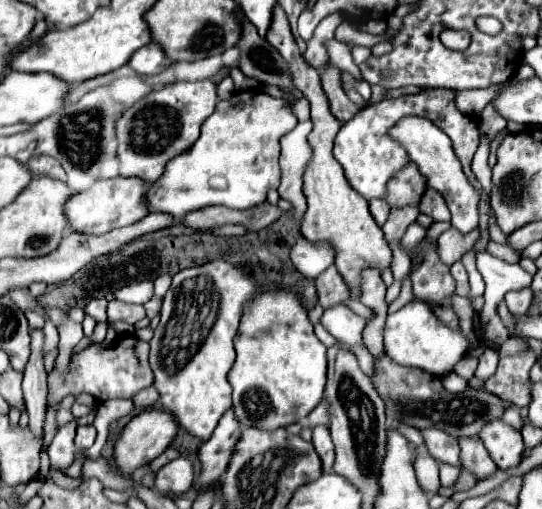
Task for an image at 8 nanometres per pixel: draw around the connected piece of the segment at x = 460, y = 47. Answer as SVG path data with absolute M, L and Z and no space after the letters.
M445 29L441 35L440 40L448 49L454 51L464 51L470 45L471 37L467 31L452 31Z

